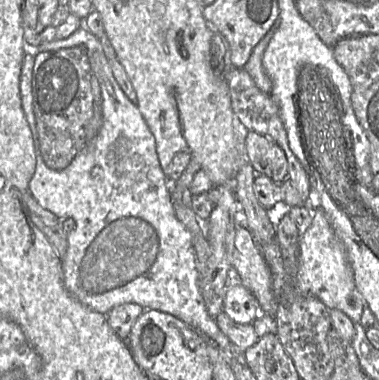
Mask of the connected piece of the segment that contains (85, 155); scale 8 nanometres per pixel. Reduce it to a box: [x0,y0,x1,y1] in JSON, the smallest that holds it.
[25,28,241,352]

